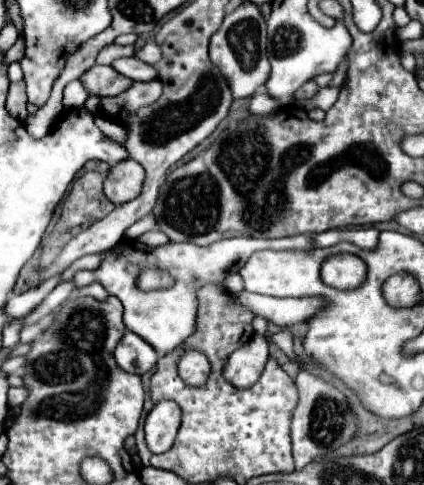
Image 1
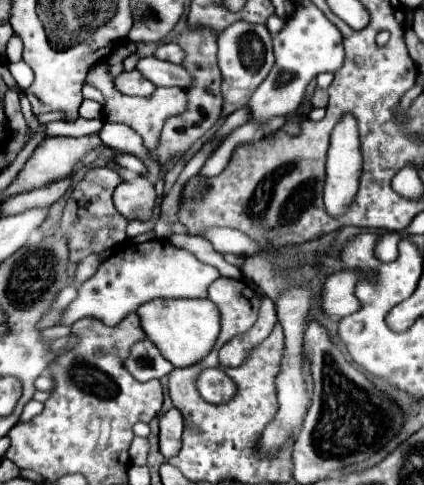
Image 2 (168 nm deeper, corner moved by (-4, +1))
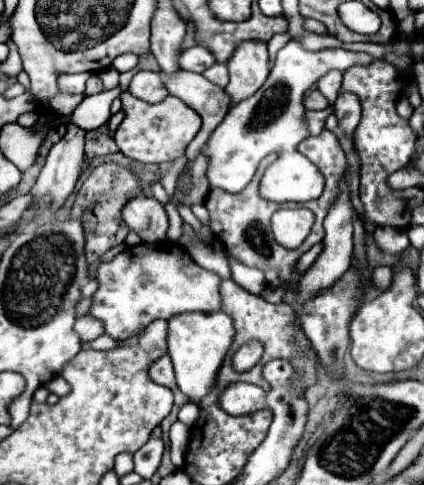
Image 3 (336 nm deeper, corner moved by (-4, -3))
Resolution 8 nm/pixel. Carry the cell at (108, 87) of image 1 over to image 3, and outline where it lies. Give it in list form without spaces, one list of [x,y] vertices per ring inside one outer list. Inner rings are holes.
[[[138,71],[132,77],[128,91],[146,103],[158,103],[168,97],[166,87],[162,85],[162,75],[154,71]]]

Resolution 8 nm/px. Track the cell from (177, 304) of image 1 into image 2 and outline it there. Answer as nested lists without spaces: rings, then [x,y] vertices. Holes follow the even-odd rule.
[[[154,299],[138,309],[146,337],[174,367],[190,367],[210,353],[220,333],[220,311],[210,299]]]

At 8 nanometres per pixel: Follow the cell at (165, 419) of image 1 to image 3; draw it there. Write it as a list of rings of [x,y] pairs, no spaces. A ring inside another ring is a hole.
[[[176,421],[170,427],[170,457],[176,469],[184,467],[184,457],[186,457],[186,449],[188,449],[188,435],[190,435],[190,427]]]

